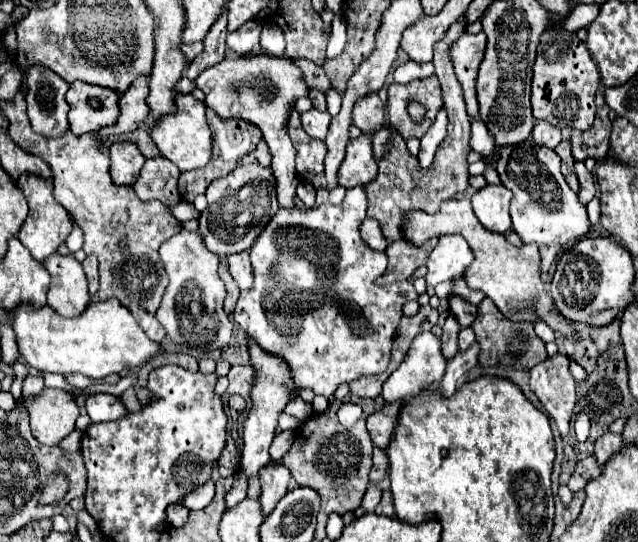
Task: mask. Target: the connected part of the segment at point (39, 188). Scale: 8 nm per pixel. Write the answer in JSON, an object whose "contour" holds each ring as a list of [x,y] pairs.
{"contour":[[[21,174],[17,184],[23,188],[25,198],[29,202],[29,216],[27,216],[27,222],[23,222],[19,230],[19,240],[23,242],[25,248],[29,248],[35,260],[43,262],[49,254],[57,252],[57,248],[71,234],[71,214],[55,202],[51,178],[37,178],[37,174]]]}

